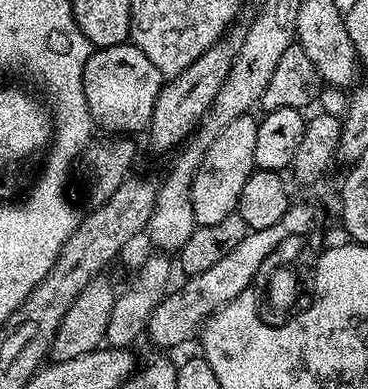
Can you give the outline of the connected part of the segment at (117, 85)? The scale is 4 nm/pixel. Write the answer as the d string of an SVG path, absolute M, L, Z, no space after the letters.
M102 46L93 49L84 69L84 91L86 104L90 104L90 116L97 127L104 132L143 131L154 112L154 100L162 85L162 75L154 64L150 64L146 52L138 47Z

